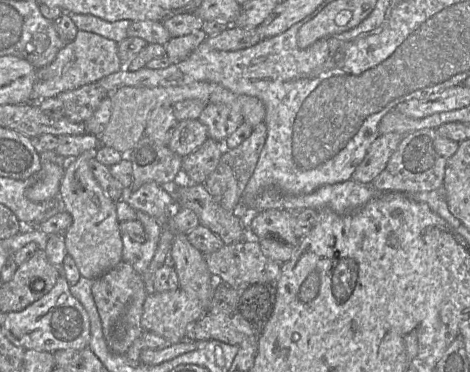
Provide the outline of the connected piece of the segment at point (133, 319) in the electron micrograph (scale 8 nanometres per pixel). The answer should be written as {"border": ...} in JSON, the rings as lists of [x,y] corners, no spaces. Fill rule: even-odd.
{"border":[[[123,260],[94,279],[92,295],[101,320],[103,336],[111,352],[125,354],[133,342],[145,332],[141,325],[141,318],[148,293],[142,275],[130,263]]]}

